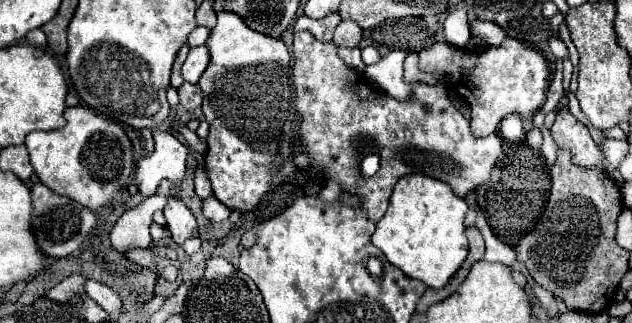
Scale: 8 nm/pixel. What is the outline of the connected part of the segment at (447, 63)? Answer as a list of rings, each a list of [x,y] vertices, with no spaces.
[[[506,38],[500,46],[476,50],[452,48],[446,42],[438,42],[420,50],[420,70],[442,74],[446,84],[468,100],[472,132],[476,136],[498,132],[500,122],[510,114],[532,118],[542,108],[550,84],[550,68],[544,54],[516,38]]]

